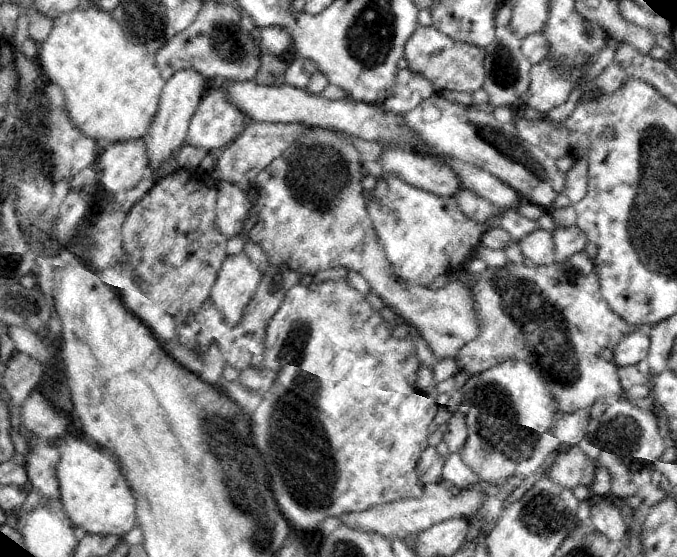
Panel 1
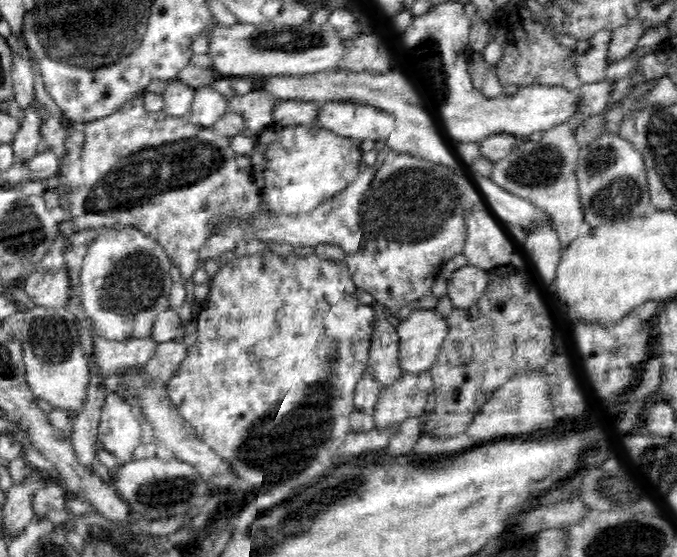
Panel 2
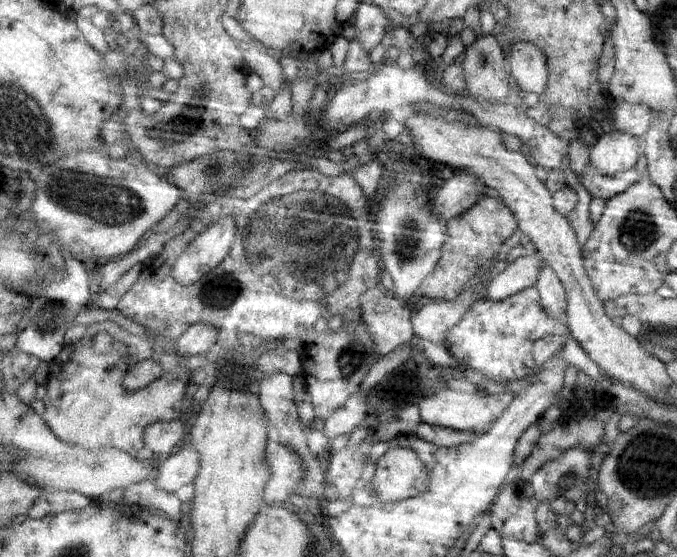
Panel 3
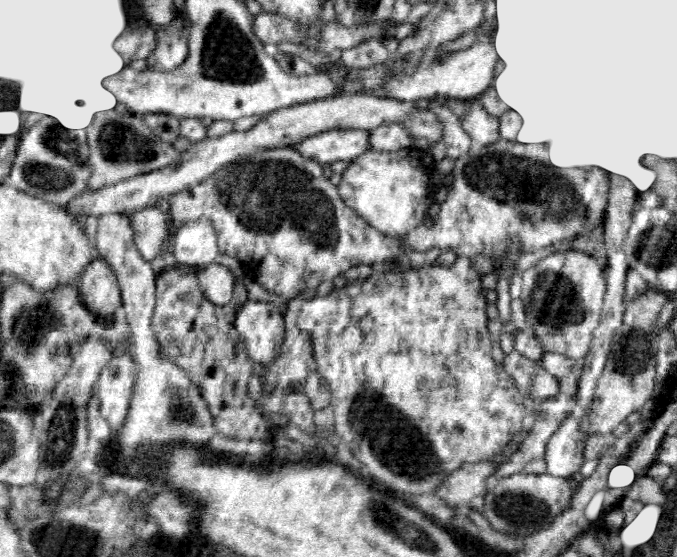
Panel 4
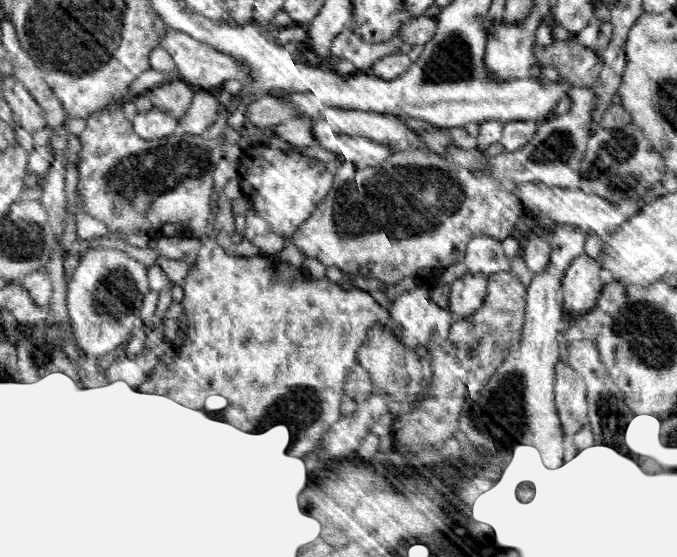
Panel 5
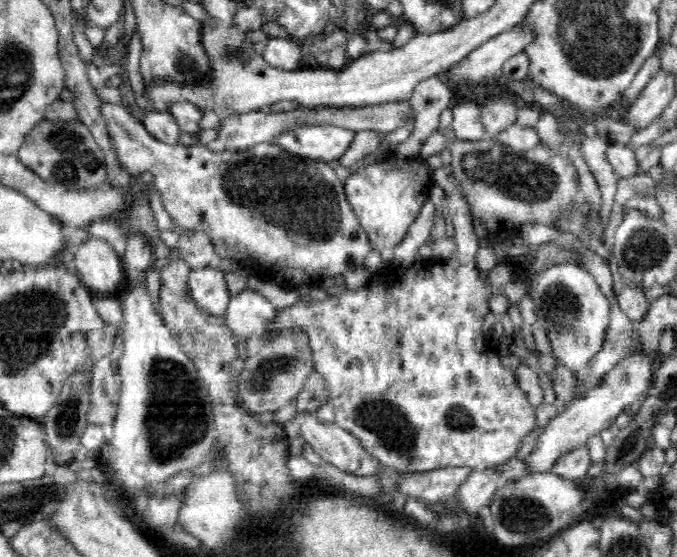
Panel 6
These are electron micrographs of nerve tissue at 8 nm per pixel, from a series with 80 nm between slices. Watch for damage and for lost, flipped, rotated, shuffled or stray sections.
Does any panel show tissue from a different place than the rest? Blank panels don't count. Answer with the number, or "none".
3

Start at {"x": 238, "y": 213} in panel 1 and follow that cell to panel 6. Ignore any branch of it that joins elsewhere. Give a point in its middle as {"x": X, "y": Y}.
{"x": 207, "y": 286}

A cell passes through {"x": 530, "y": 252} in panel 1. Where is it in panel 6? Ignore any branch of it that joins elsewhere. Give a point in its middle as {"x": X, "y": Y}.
{"x": 467, "y": 121}

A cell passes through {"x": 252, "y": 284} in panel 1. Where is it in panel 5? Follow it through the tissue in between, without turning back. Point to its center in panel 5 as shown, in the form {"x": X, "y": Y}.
{"x": 412, "y": 317}

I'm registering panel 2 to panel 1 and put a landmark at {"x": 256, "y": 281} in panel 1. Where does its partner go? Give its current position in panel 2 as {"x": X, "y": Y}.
{"x": 401, "y": 329}

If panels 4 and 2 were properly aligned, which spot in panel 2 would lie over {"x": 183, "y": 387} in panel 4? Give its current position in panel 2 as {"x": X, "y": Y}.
{"x": 507, "y": 388}

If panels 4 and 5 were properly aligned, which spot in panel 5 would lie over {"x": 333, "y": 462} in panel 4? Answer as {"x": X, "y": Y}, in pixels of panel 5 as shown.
{"x": 339, "y": 454}

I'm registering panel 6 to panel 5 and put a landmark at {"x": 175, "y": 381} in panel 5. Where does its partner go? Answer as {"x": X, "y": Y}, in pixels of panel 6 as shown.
{"x": 497, "y": 389}

